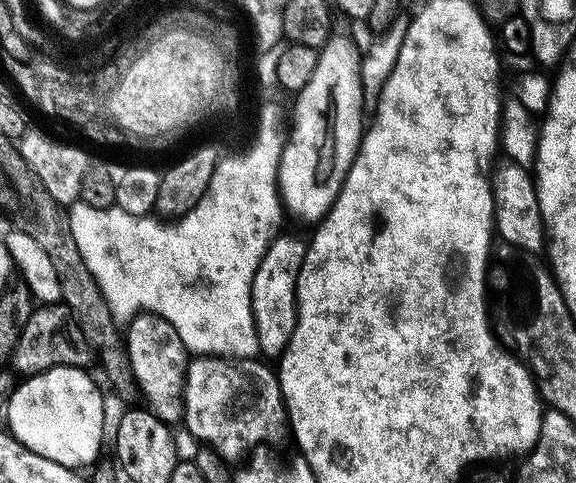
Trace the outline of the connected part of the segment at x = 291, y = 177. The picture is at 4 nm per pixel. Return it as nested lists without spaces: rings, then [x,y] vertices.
[[[340,32],[333,33],[319,51],[320,59],[314,68],[314,76],[310,76],[310,84],[295,95],[296,119],[292,122],[292,135],[287,135],[284,150],[280,154],[280,176],[278,193],[283,209],[292,210],[296,218],[304,222],[316,224],[332,209],[340,188],[344,185],[344,177],[352,167],[352,161],[360,149],[360,140],[366,129],[364,86],[361,82],[362,50],[356,47],[352,38]]]

